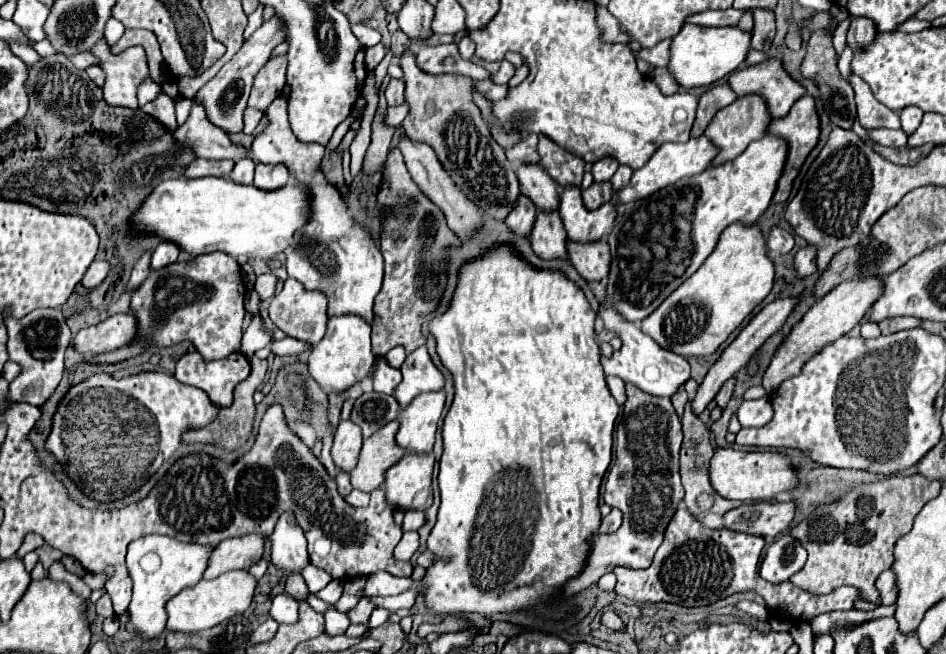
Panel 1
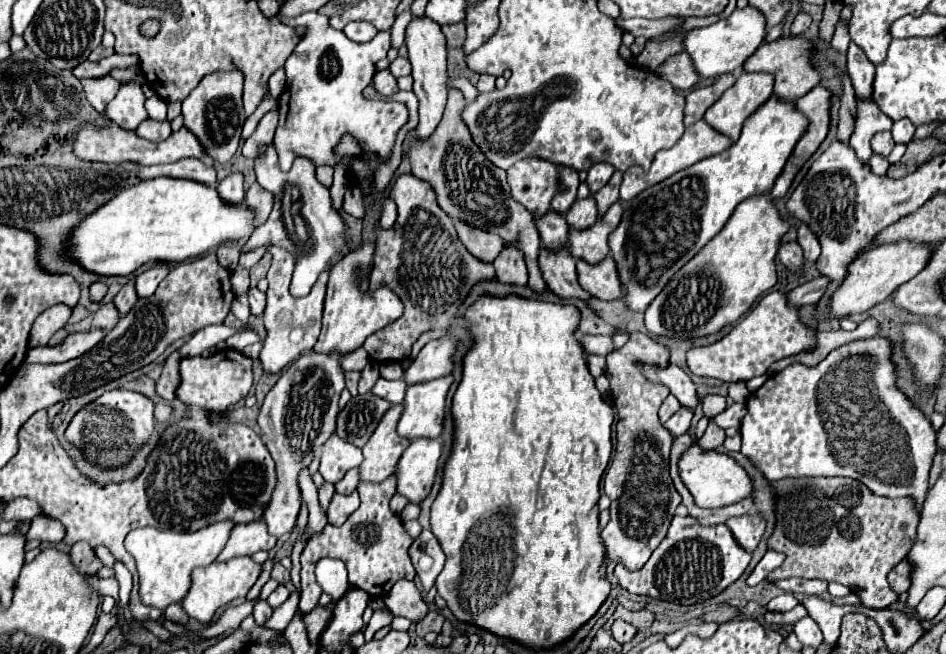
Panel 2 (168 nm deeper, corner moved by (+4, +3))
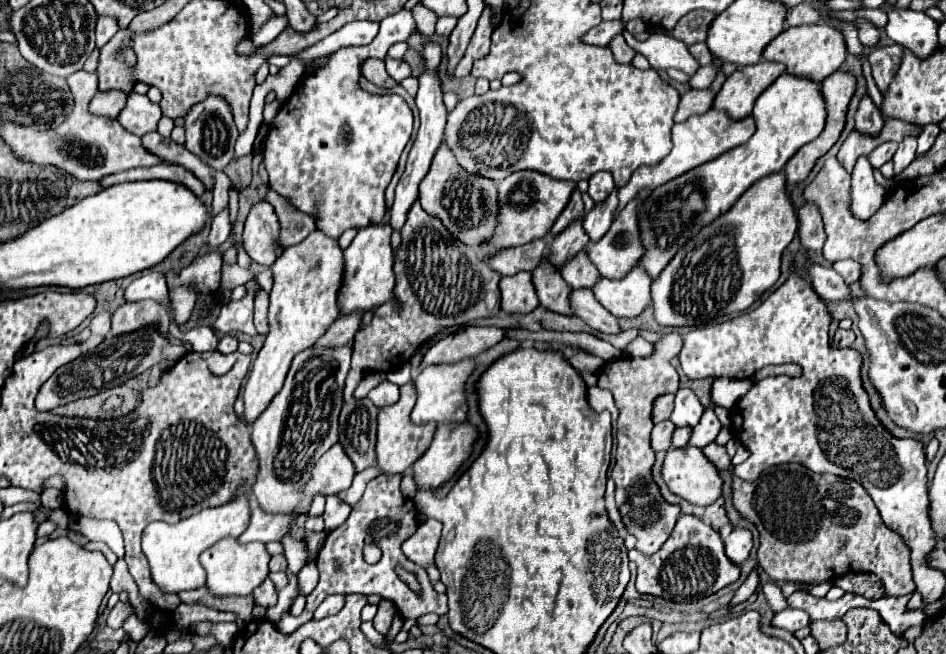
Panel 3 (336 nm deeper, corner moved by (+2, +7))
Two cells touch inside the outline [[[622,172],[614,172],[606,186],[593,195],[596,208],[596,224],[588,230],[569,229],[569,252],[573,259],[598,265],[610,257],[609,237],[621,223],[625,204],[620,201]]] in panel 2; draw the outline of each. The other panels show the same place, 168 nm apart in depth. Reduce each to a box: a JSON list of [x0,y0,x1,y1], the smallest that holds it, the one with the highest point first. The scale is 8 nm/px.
[[593,172,622,221],[568,201,625,265]]

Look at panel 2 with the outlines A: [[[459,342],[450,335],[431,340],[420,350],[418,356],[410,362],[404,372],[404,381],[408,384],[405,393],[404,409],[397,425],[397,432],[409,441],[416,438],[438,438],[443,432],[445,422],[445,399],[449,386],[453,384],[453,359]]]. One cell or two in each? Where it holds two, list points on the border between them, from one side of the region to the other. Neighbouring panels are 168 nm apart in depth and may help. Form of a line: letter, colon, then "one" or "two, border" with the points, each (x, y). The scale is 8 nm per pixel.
A: two, border (450, 375), (447, 374), (408, 385)

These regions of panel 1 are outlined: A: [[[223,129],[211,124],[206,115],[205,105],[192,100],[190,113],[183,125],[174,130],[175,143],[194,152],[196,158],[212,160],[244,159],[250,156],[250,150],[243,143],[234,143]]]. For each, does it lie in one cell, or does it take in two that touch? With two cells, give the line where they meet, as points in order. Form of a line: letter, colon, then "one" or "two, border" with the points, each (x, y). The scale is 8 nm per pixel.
A: one

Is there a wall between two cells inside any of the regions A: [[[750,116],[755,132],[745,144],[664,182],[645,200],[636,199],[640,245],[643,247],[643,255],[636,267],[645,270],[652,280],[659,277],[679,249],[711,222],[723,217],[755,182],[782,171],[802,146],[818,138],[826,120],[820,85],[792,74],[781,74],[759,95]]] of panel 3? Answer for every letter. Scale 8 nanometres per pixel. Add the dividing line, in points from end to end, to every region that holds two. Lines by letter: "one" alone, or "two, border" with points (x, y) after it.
A: one

